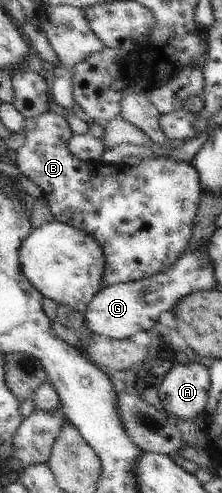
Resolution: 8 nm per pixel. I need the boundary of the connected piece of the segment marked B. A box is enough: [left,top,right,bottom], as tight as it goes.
[16,112,206,287]

